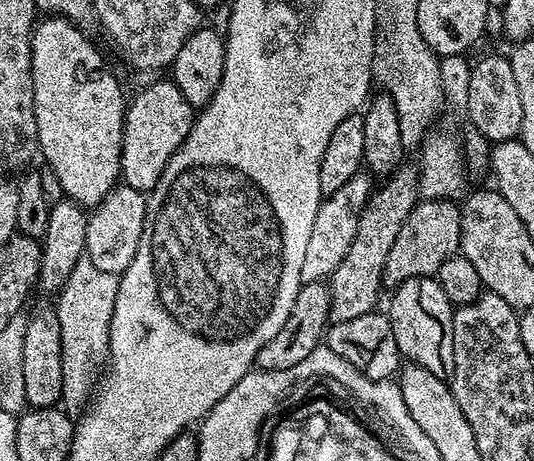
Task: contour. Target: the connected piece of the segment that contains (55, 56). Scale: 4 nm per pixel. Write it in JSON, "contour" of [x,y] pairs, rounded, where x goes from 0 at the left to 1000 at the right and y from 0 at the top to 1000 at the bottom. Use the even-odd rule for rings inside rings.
{"contour":[[[90,35],[69,46],[60,67],[60,180],[73,332],[116,390],[122,423],[150,447],[176,451],[227,393],[236,210],[185,104],[157,74],[125,39]]]}

